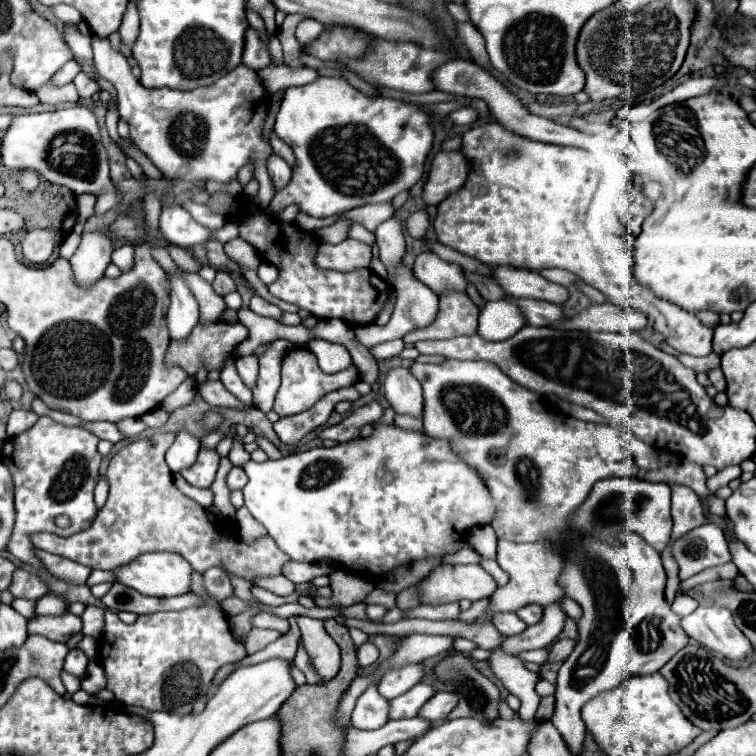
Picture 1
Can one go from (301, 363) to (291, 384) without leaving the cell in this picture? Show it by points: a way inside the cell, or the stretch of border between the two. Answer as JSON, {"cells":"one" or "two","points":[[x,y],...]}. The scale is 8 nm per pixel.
{"cells":"one","points":[[306,369],[303,387]]}

